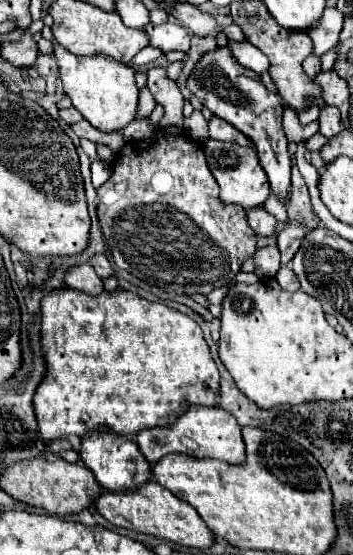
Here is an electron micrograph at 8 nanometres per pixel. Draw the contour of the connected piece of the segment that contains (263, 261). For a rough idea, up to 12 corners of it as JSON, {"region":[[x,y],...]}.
{"region":[[277,247],[257,249],[255,275],[273,279],[281,267]]}

